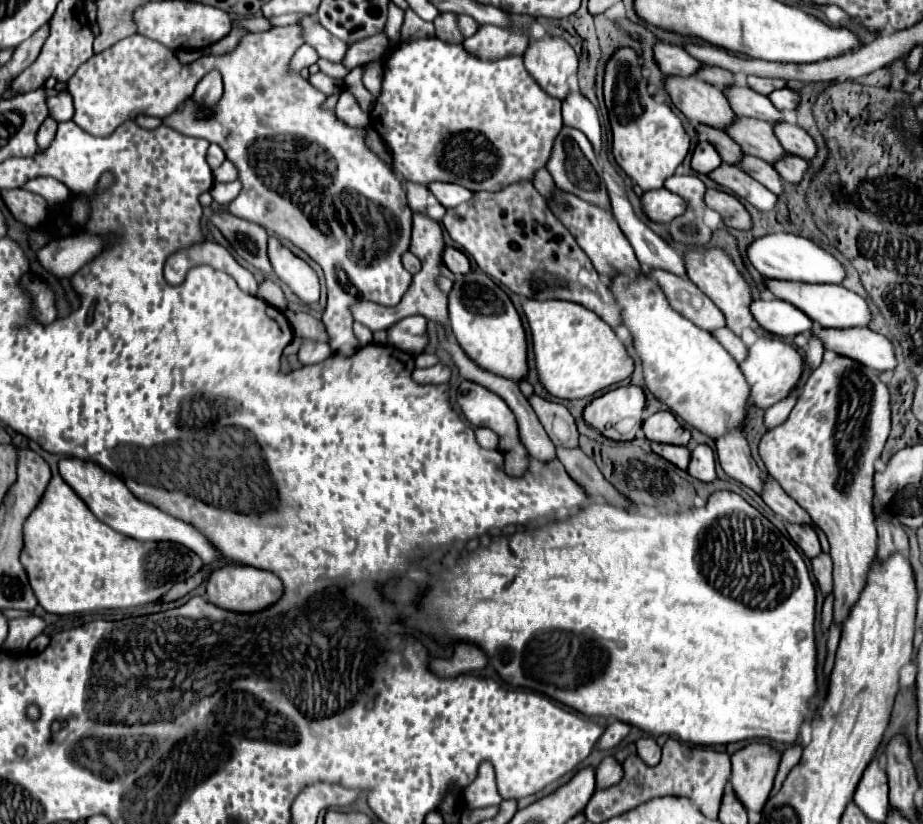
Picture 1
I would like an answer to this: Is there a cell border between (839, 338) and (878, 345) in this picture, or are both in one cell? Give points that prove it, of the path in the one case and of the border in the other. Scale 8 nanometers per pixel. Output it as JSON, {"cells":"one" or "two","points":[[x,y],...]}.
{"cells":"one","points":[[859,343]]}

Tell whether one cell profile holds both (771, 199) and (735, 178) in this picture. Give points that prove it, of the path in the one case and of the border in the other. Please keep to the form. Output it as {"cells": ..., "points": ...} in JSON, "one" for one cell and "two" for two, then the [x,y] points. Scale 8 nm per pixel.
{"cells":"one","points":[[753,189]]}

